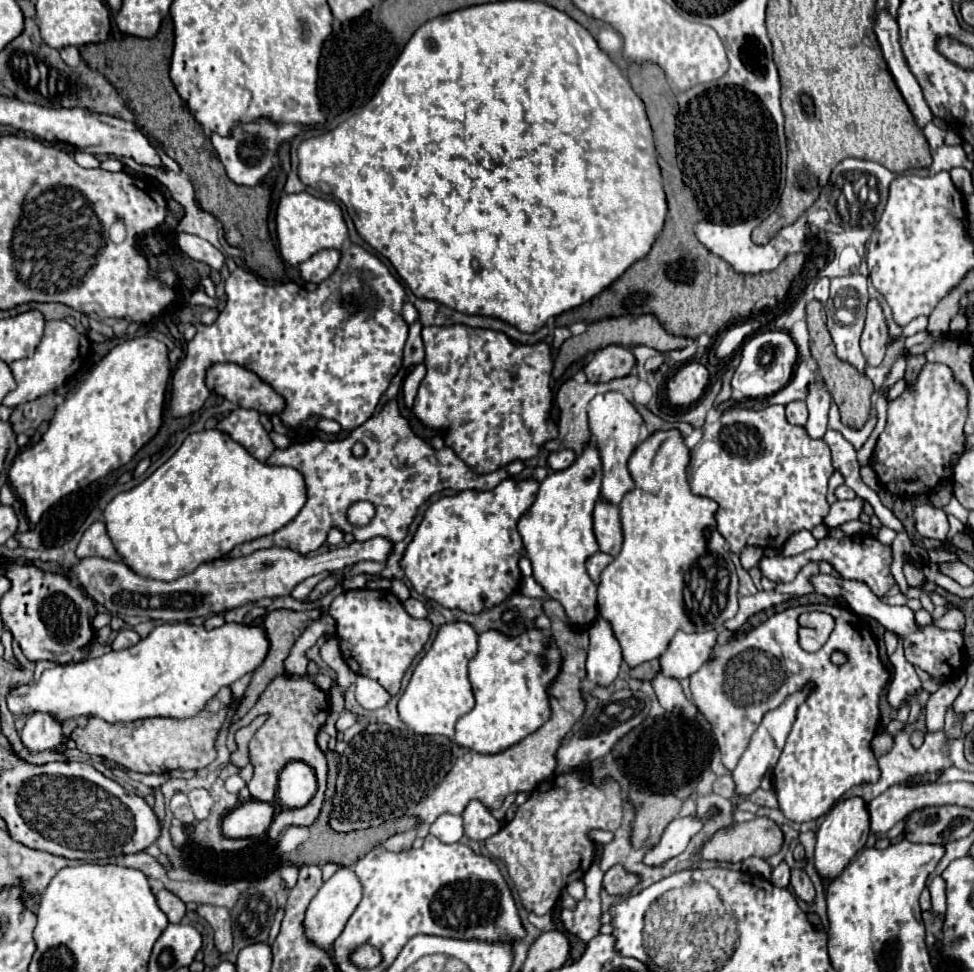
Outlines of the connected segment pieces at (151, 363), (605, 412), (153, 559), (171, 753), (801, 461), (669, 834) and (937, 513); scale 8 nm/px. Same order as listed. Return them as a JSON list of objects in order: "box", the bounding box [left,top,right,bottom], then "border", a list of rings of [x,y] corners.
[{"box":[8,335,170,523],"border":[[[144,335],[128,339],[110,349],[110,353],[88,375],[84,387],[80,387],[70,399],[66,399],[58,407],[44,437],[32,447],[24,449],[10,467],[8,473],[10,485],[24,501],[28,519],[36,523],[42,517],[42,513],[58,499],[126,465],[158,433],[162,425],[162,411],[168,383],[170,383],[170,361],[168,361],[168,347],[162,341]]]},{"box":[588,393,642,505],"border":[[[600,393],[596,395],[590,405],[588,405],[588,421],[590,421],[590,433],[592,439],[596,443],[596,447],[600,449],[602,455],[602,469],[604,469],[604,477],[602,477],[602,491],[600,497],[604,501],[610,501],[614,505],[618,505],[622,501],[622,497],[634,487],[634,479],[626,467],[634,447],[638,445],[638,431],[642,425],[642,415],[638,413],[638,409],[628,401],[628,397],[624,393]]]},{"box":[104,429,306,581],"border":[[[204,429],[204,431],[198,431],[198,433],[192,433],[184,439],[182,447],[162,465],[158,467],[146,481],[142,481],[138,487],[130,489],[130,491],[124,491],[124,493],[118,493],[104,509],[104,523],[106,523],[106,529],[108,529],[108,535],[116,547],[116,551],[124,557],[124,563],[138,575],[146,577],[146,579],[160,579],[160,581],[174,581],[186,573],[192,573],[194,569],[198,569],[198,565],[206,563],[206,561],[214,561],[226,553],[230,553],[230,549],[234,549],[236,545],[240,543],[246,543],[246,541],[254,541],[254,539],[260,539],[264,535],[272,535],[274,531],[282,529],[284,525],[288,525],[298,513],[300,509],[304,507],[306,503],[306,483],[304,483],[304,477],[300,471],[296,471],[294,467],[280,467],[280,465],[268,465],[268,463],[262,463],[258,459],[254,459],[244,445],[240,445],[238,441],[234,441],[228,433],[220,431],[220,429]]]},{"box":[72,687,240,773],"border":[[[222,687],[206,707],[190,719],[170,719],[170,717],[148,717],[130,723],[106,723],[100,717],[88,717],[84,727],[72,731],[72,739],[78,749],[88,755],[102,755],[104,759],[118,763],[124,769],[136,773],[170,773],[174,769],[202,769],[216,759],[216,739],[220,729],[228,721],[228,709],[234,705],[238,709],[240,701],[232,699],[230,687]]]},{"box":[690,405,834,555],"border":[[[770,405],[766,409],[730,409],[710,425],[704,425],[704,437],[694,447],[690,461],[690,487],[696,495],[708,497],[718,503],[718,531],[726,539],[730,553],[740,555],[748,545],[762,549],[778,549],[790,535],[806,529],[812,531],[822,523],[826,509],[828,477],[834,473],[830,449],[822,439],[808,437],[804,427],[790,425],[784,417],[782,405]]]},{"box":[644,817,702,865],"border":[[[676,817],[662,833],[660,843],[646,853],[644,863],[662,865],[670,857],[680,855],[686,849],[690,837],[696,835],[700,829],[702,829],[702,823],[696,817]]]},{"box":[914,497,948,539],"border":[[[928,497],[914,499],[914,519],[916,529],[922,537],[930,539],[946,539],[948,535],[948,519],[942,509],[936,509],[928,503]]]}]

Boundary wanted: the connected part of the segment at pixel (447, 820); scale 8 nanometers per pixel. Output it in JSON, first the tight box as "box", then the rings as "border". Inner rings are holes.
{"box":[430,815,462,843],"border":[[[442,815],[430,825],[430,833],[442,843],[456,843],[462,839],[462,817],[460,815]]]}

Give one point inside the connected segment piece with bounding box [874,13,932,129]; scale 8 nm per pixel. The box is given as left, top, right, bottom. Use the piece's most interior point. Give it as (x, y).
(886, 29)

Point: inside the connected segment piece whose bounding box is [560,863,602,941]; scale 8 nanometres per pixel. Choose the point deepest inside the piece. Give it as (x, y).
(584, 920)

